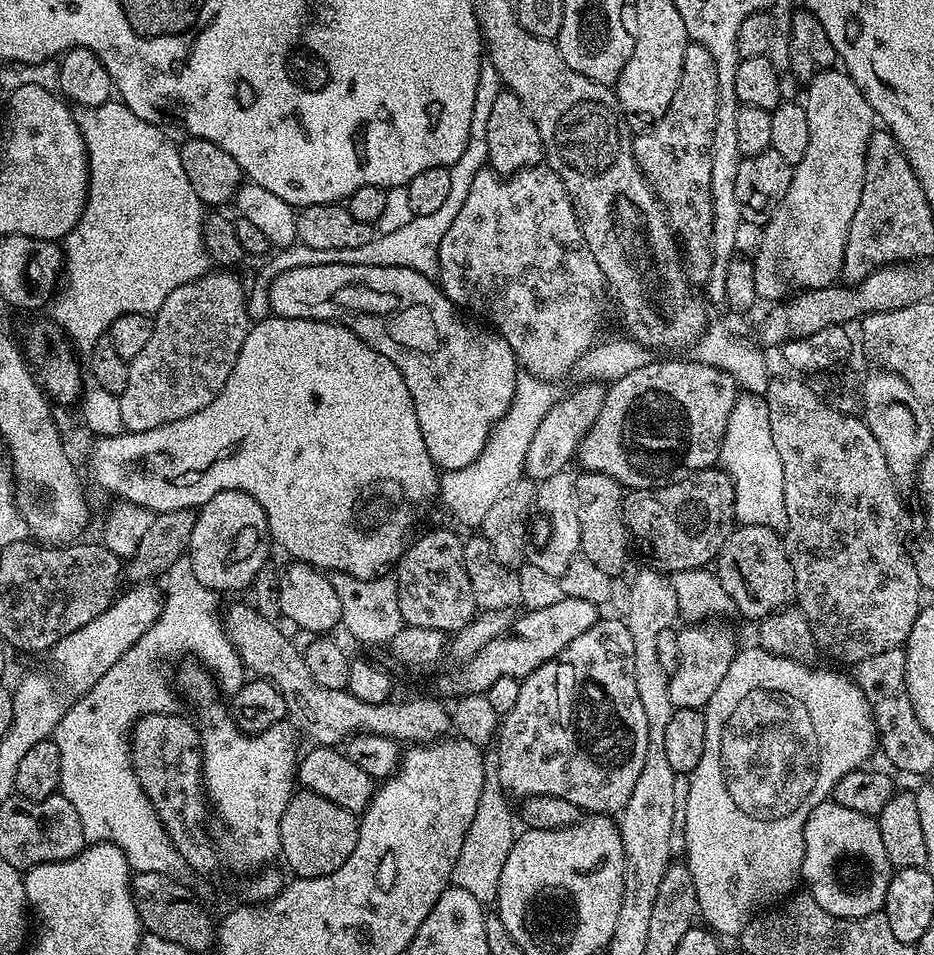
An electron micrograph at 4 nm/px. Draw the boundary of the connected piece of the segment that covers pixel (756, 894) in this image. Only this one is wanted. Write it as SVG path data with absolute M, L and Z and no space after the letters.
M751 646L737 651L730 662L730 670L714 690L710 702L704 707L706 722L706 750L702 750L702 762L687 777L688 793L682 796L682 828L684 824L684 852L690 874L694 878L694 890L698 894L699 915L711 931L721 937L735 937L745 928L752 917L761 910L783 901L789 894L797 891L796 883L801 883L804 870L804 827L810 814L819 804L831 797L838 778L850 770L863 768L869 763L868 755L877 747L876 723L872 721L872 712L868 708L862 690L856 685L851 675L843 676L840 672L831 672L828 668L808 668L807 663L770 654L764 648Z

